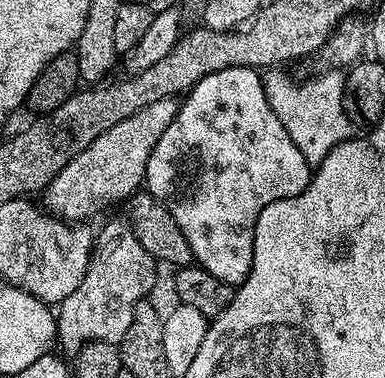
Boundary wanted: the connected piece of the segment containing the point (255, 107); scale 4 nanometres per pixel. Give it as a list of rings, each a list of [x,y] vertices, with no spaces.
[[[227,68],[206,74],[179,101],[174,122],[166,126],[166,134],[158,138],[158,146],[154,146],[150,162],[146,162],[144,184],[148,193],[170,210],[170,218],[186,234],[193,261],[214,278],[238,286],[250,274],[258,214],[282,198],[302,194],[312,174],[302,150],[294,146],[294,138],[286,134],[286,126],[270,110],[261,73],[254,68]]]

